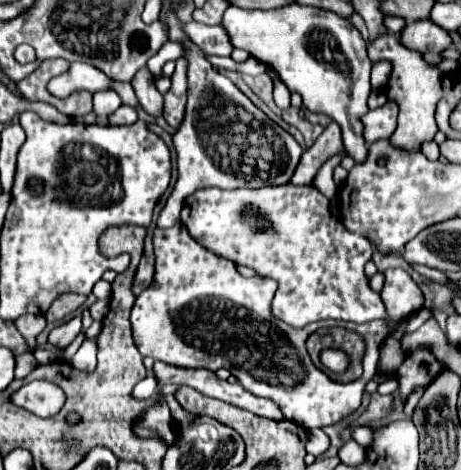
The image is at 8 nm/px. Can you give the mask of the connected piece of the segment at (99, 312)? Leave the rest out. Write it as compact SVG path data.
M100 299L97 300L90 307L90 315L94 321L102 321L106 316L108 310L109 310L109 300Z

